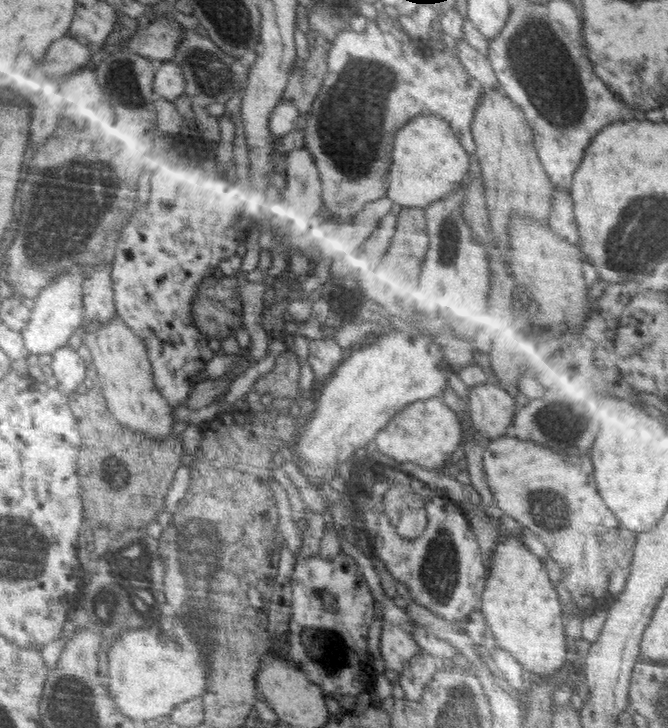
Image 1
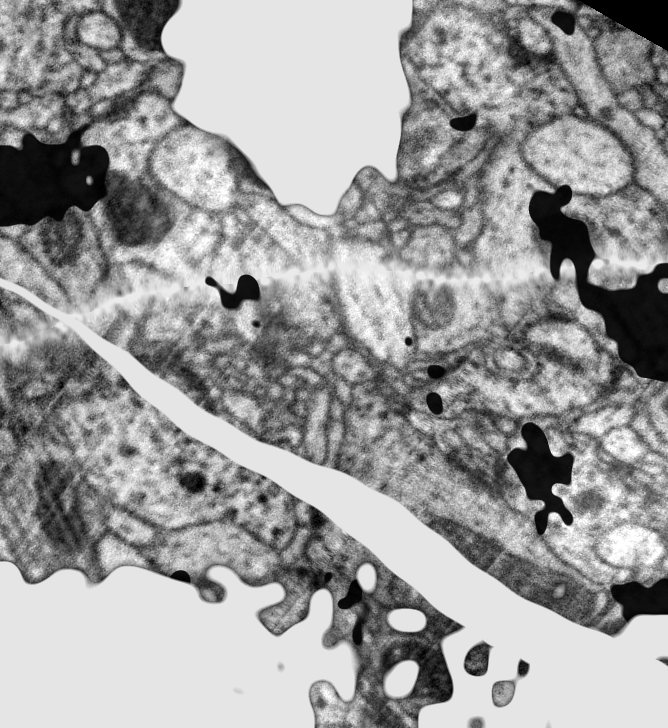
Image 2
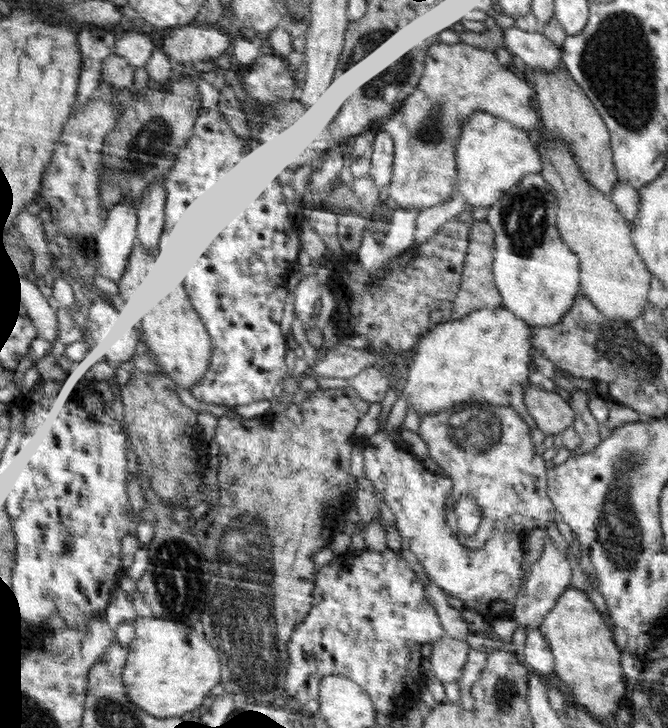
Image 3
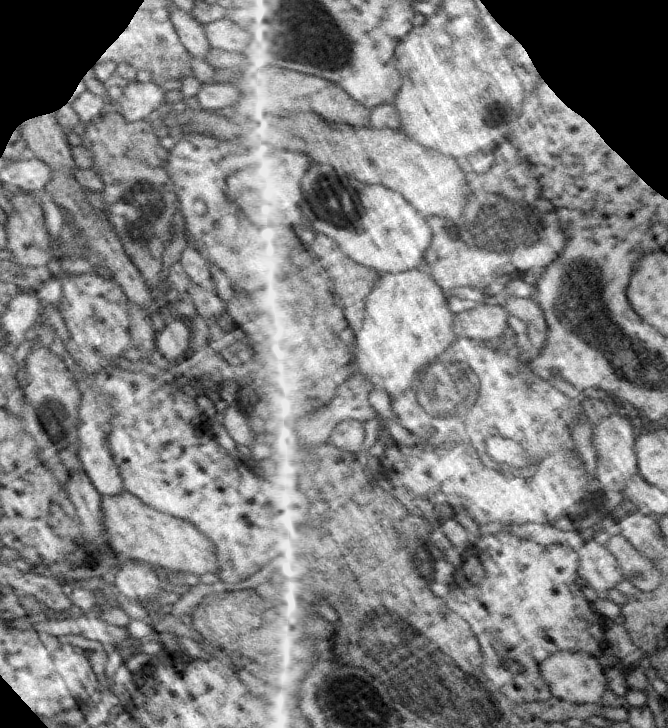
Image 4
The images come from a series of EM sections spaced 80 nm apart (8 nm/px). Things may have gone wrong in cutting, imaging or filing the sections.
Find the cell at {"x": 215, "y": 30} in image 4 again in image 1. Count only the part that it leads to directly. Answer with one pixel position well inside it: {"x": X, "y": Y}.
{"x": 488, "y": 9}

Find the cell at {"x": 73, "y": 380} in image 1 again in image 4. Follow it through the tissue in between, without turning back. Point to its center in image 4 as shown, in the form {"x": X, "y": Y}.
{"x": 137, "y": 582}

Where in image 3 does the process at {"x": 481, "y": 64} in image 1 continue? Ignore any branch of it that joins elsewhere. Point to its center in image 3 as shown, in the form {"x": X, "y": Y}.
{"x": 534, "y": 49}

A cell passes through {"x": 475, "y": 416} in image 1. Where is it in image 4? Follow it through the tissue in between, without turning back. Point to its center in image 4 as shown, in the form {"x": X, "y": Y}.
{"x": 483, "y": 322}

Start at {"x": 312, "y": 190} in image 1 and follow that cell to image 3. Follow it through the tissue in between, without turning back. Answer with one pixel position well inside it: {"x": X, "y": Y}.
{"x": 381, "y": 169}

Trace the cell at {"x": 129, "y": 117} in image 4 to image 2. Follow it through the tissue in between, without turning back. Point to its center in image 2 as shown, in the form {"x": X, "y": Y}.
{"x": 39, "y": 113}

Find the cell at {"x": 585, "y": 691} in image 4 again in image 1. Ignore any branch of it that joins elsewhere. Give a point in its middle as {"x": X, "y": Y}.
{"x": 298, "y": 703}

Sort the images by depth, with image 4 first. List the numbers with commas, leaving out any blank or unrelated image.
4, 3, 2, 1

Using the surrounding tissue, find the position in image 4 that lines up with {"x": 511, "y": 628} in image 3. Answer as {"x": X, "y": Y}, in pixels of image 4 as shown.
{"x": 619, "y": 505}

